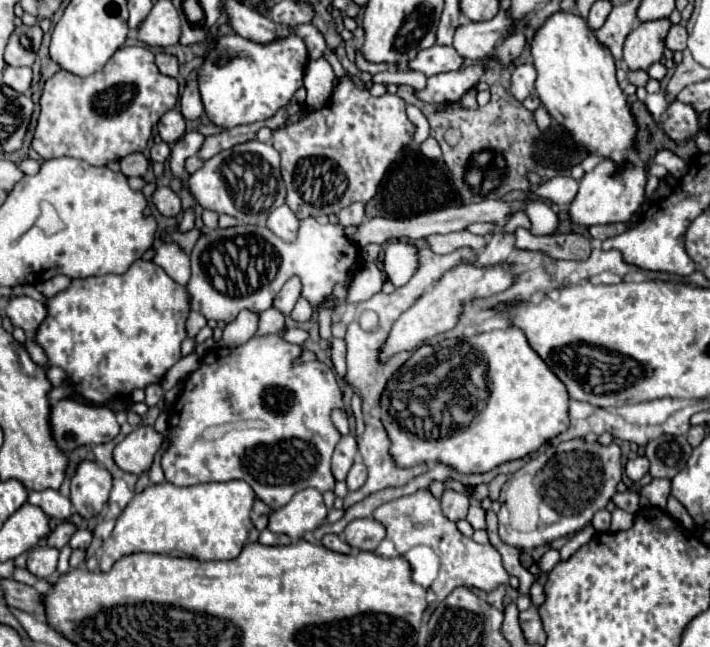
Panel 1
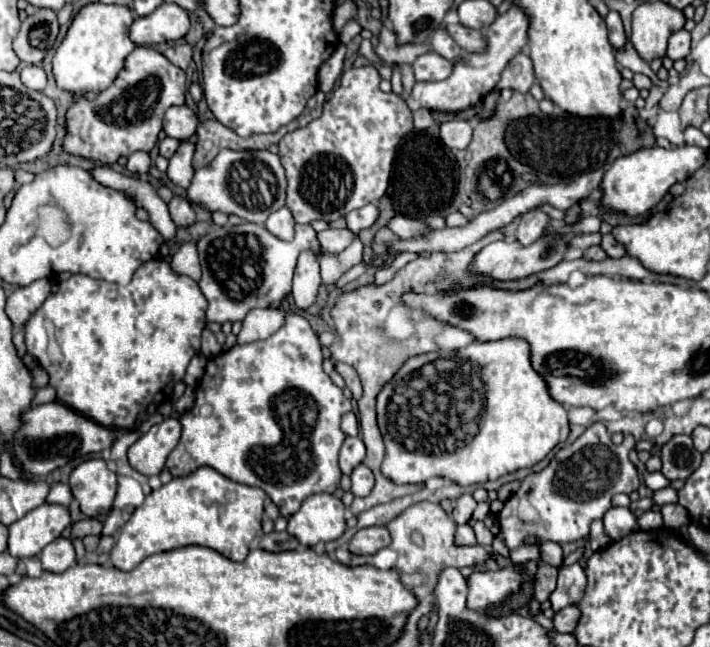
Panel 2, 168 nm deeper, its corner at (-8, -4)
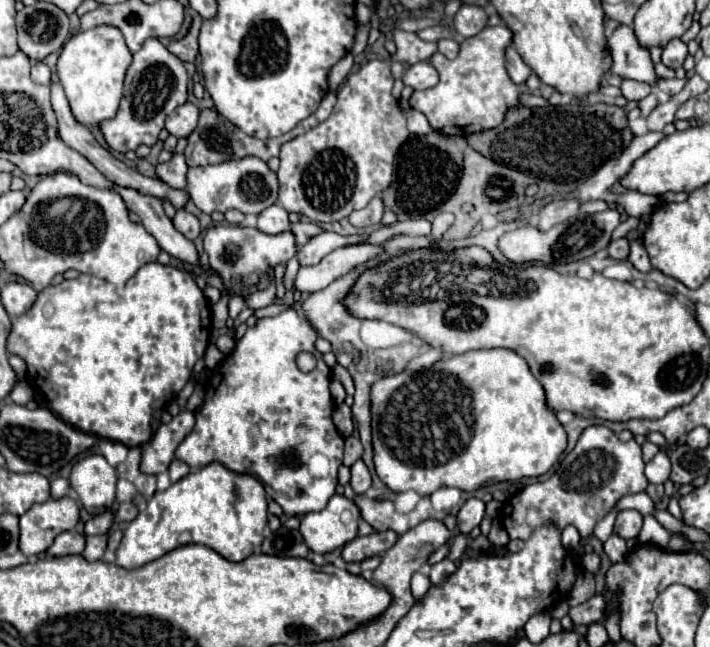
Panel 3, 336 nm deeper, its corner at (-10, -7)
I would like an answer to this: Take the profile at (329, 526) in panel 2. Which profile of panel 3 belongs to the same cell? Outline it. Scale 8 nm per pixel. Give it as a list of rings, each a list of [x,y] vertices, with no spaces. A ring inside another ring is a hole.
[[[332,496],[320,512],[300,518],[300,534],[306,546],[316,554],[332,552],[356,536],[360,512],[354,502],[344,496]]]

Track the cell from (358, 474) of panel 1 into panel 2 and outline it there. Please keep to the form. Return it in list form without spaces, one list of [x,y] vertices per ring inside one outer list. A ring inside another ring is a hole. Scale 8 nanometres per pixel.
[[[358,465],[352,475],[352,493],[356,497],[366,497],[370,491],[372,491],[372,485],[374,485],[374,475],[372,471],[366,467],[366,465]]]

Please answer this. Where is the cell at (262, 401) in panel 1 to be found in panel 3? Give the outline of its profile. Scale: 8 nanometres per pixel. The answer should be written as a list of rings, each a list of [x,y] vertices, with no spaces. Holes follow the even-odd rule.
[[[284,310],[274,318],[260,318],[256,326],[248,328],[236,348],[214,370],[210,386],[206,388],[204,404],[194,412],[196,424],[192,432],[182,440],[176,450],[176,458],[188,464],[192,470],[200,470],[210,462],[220,462],[234,474],[250,474],[268,486],[272,492],[280,492],[282,510],[286,516],[304,516],[308,512],[322,510],[334,496],[338,484],[338,468],[342,464],[344,438],[338,434],[332,412],[334,402],[330,396],[330,368],[322,360],[314,342],[318,332],[296,310]],[[308,350],[316,352],[316,368],[312,372],[300,372],[296,366],[296,354]],[[312,454],[324,454],[330,460],[330,474],[326,478],[314,478],[308,472],[308,460]]]

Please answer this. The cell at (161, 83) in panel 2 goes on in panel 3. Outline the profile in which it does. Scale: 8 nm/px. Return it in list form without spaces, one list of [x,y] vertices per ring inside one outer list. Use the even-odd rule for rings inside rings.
[[[150,38],[134,54],[134,60],[126,72],[124,96],[120,100],[118,112],[114,118],[100,122],[100,132],[108,146],[116,152],[136,150],[140,144],[154,146],[160,130],[164,128],[164,118],[178,106],[186,102],[188,96],[188,76],[184,64],[166,50],[160,40]]]

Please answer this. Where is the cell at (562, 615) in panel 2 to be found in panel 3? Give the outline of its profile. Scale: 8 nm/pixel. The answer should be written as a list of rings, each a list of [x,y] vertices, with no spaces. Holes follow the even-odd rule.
[[[596,594],[592,596],[590,600],[586,600],[584,604],[580,606],[574,606],[570,608],[570,618],[576,626],[588,626],[592,622],[600,622],[604,618],[604,610],[606,610],[606,602],[604,602],[604,596]]]

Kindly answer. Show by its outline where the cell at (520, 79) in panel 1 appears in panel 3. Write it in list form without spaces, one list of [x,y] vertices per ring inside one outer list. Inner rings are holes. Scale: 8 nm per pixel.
[[[508,46],[508,50],[506,50],[506,70],[514,84],[524,84],[532,72],[530,66],[524,64],[522,56],[518,54],[518,50],[514,46]]]

